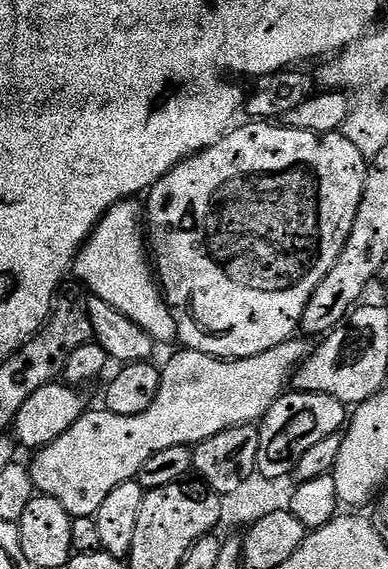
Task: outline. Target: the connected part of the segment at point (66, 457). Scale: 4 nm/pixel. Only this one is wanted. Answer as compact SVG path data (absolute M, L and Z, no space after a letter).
M292 340L285 344L277 344L277 348L273 348L269 352L261 352L252 358L214 358L208 354L202 354L196 350L186 348L180 349L180 354L175 354L167 363L161 366L161 388L157 392L157 400L153 400L153 404L149 404L149 408L145 408L145 412L137 412L137 416L117 416L112 410L100 408L88 409L77 420L77 424L73 424L73 428L69 428L69 432L65 432L61 436L57 436L57 440L53 440L53 444L43 447L34 455L35 458L29 462L29 469L33 476L33 484L36 491L40 495L57 500L71 514L72 518L90 518L97 512L97 508L101 508L101 503L105 501L105 496L109 496L109 492L113 492L113 488L117 488L117 484L125 484L138 479L141 468L145 464L145 460L149 460L149 456L153 456L157 452L162 452L165 448L175 448L177 446L190 446L192 448L199 445L200 442L209 440L209 436L217 436L217 432L225 432L225 428L233 428L244 424L255 424L262 419L267 413L267 409L272 406L278 398L283 397L288 389L289 383L292 381L293 375L302 362L307 359L309 346L300 340Z

